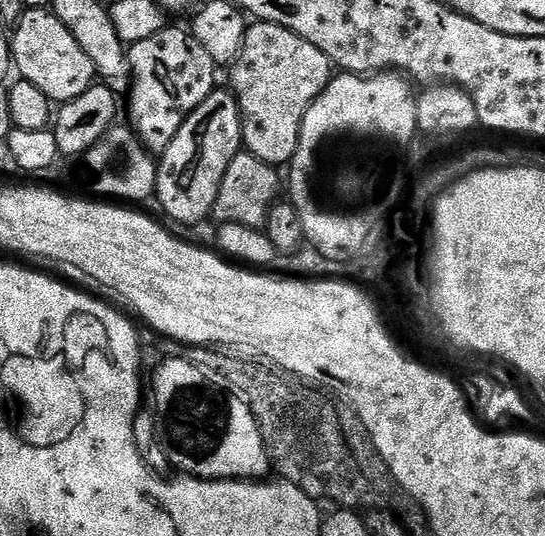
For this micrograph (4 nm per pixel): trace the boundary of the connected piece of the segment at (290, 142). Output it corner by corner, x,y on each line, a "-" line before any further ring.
256,20
248,24
245,43
229,73
229,88
239,104
243,124
243,149
267,165
290,166
299,146
305,111
333,76
331,60
309,39
301,39
277,23

